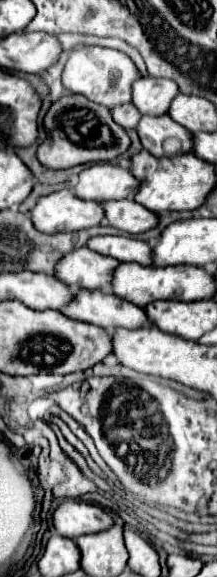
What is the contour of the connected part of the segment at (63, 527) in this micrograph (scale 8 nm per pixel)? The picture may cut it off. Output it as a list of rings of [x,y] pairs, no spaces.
[[[63,500],[53,512],[55,530],[71,540],[75,540],[81,534],[101,532],[111,524],[113,520],[103,508],[83,500]]]

